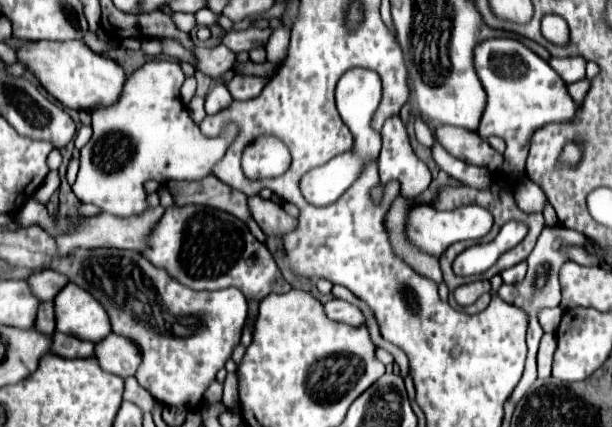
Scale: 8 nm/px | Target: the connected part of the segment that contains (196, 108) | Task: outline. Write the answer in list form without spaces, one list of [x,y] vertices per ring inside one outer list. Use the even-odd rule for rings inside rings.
[[[194,97],[194,99],[190,101],[190,105],[188,105],[188,113],[190,113],[190,117],[192,117],[192,121],[194,121],[196,125],[200,125],[202,119],[206,117],[206,113],[204,113],[204,103],[204,98]]]

